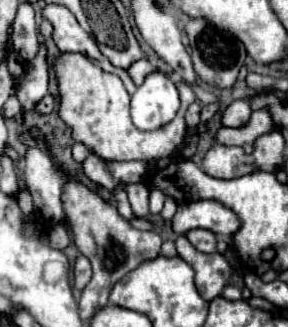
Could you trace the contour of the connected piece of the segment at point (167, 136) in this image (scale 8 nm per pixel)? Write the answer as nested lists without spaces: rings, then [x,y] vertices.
[[[82,53],[60,55],[60,59],[56,61],[56,75],[60,89],[62,121],[72,127],[74,141],[84,143],[104,161],[154,161],[162,157],[172,157],[174,149],[184,139],[184,113],[189,105],[184,105],[182,99],[176,117],[168,125],[156,131],[138,131],[130,121],[130,95],[118,75],[102,71]]]

